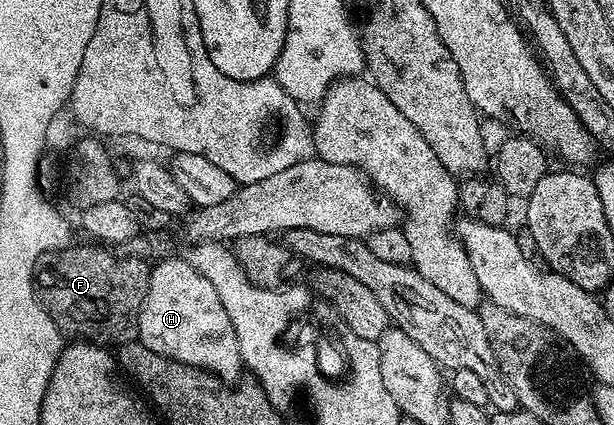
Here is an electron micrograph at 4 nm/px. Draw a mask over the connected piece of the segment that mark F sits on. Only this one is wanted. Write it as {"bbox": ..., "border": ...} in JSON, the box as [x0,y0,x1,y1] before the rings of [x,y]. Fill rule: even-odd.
{"bbox":[35,244,151,348],"border":[[[72,244],[40,256],[35,268],[35,296],[60,334],[118,348],[139,337],[139,313],[149,292],[151,266],[146,258],[124,256],[102,244],[90,245]]]}

